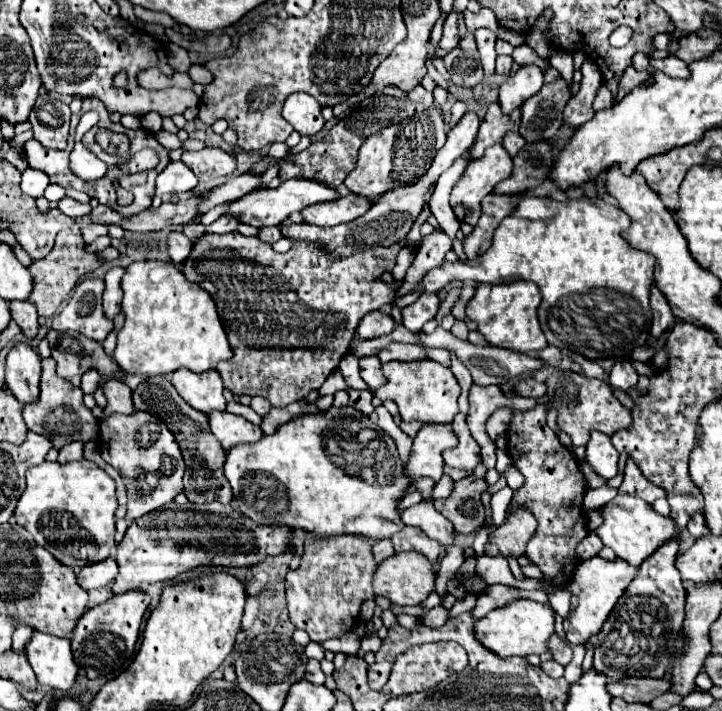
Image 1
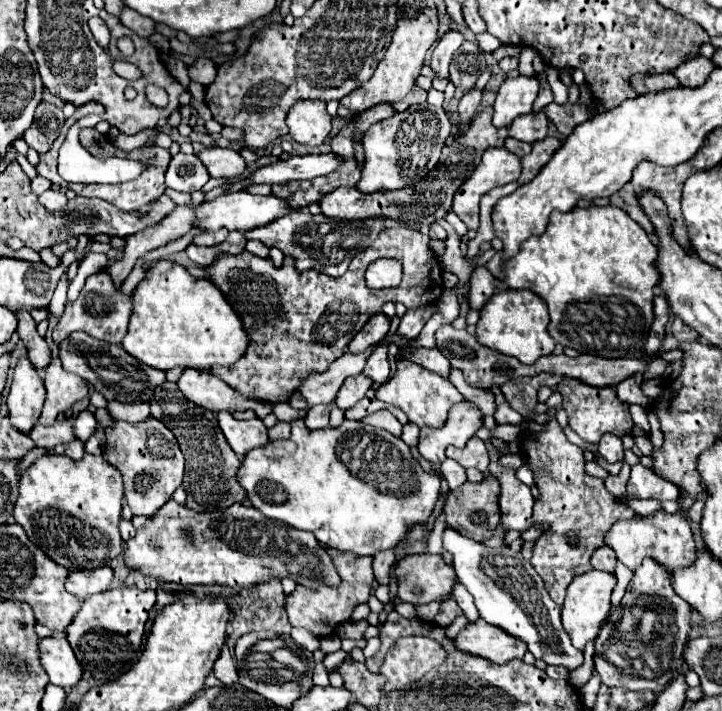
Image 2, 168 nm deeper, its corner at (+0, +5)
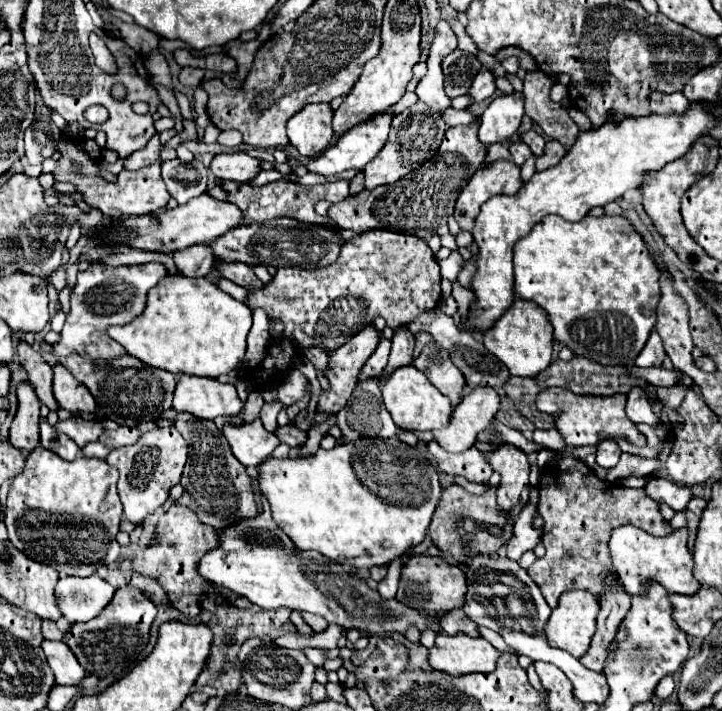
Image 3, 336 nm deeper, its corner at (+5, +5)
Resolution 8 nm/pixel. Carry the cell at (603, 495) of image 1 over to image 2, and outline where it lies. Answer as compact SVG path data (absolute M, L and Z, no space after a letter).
M626 464L618 476L608 476L606 478L606 488L610 490L610 494L616 496L624 496L626 494L626 478L630 478L630 466Z

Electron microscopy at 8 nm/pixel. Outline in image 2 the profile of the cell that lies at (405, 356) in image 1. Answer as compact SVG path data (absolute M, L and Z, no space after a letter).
M418 348L404 354L404 358L418 362L422 368L440 374L442 378L450 378L450 362L444 358L444 354L438 348Z

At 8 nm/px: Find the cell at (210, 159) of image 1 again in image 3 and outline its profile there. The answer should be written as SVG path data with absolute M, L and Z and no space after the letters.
M229 152L217 154L211 160L209 170L219 180L235 180L235 182L249 182L259 172L259 160L247 156L245 152Z

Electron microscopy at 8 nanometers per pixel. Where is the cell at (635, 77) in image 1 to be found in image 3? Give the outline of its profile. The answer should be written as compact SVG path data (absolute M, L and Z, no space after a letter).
M653 92L651 98L651 112L657 114L667 114L667 112L683 112L689 104L689 100L685 98L683 92L673 92L673 94L661 94L661 92Z

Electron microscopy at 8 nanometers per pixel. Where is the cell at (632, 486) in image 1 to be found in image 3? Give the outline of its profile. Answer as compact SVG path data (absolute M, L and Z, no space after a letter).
M647 478L645 492L655 502L663 502L673 510L685 510L687 502L691 500L691 490L685 486L677 486L665 478Z

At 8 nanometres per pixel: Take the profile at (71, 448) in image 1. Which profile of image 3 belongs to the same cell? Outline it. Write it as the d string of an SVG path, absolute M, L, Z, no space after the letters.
M41 430L41 446L55 452L63 460L75 460L81 448L65 434L57 434L55 430Z

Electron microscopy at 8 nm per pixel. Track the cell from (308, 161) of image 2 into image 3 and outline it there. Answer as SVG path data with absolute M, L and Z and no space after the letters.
M383 112L383 114L377 114L371 122L361 122L361 124L357 124L353 130L341 134L339 140L337 140L331 148L327 148L323 154L319 154L317 158L311 158L311 160L307 162L307 170L313 172L313 174L321 174L321 176L325 176L325 178L335 176L335 174L341 174L341 172L345 172L345 170L349 170L349 168L363 170L365 164L367 164L369 160L373 160L373 158L377 156L377 152L383 148L383 144L385 144L385 140L387 140L387 134L389 134L391 118L393 118L391 114Z

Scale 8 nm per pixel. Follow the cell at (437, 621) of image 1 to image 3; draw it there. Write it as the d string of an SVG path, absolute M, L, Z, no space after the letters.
M461 608L449 610L449 612L441 614L441 616L439 616L439 626L441 626L441 630L443 630L445 634L457 634L457 632L463 630L465 634L479 636L477 624L473 624L473 620L469 620Z

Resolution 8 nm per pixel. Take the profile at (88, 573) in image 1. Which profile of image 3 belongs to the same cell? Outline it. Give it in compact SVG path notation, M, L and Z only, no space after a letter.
M97 574L87 578L61 578L55 586L59 610L69 620L69 624L95 618L101 608L111 602L113 592L115 588Z

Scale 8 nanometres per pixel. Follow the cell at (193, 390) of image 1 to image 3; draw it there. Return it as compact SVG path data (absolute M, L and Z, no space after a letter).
M183 374L173 394L173 408L197 418L213 420L217 416L235 416L243 408L233 384L221 384L215 378Z

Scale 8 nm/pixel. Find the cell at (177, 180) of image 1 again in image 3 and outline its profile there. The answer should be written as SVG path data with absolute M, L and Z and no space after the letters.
M167 160L163 162L163 182L167 184L169 194L179 204L185 204L207 190L207 168L199 160Z

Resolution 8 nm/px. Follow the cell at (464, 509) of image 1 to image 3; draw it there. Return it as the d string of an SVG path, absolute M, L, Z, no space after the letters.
M451 484L443 490L429 526L429 534L441 552L451 554L451 558L461 564L465 554L473 554L473 550L477 550L477 554L495 554L503 544L507 544L513 536L513 520L497 504L497 486L481 496L473 496L461 486Z

